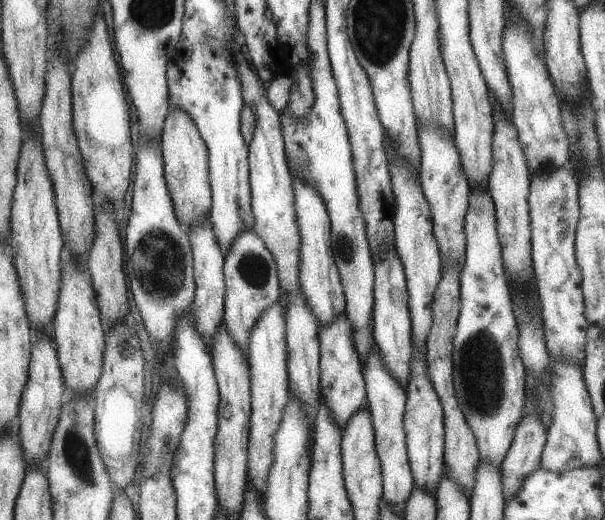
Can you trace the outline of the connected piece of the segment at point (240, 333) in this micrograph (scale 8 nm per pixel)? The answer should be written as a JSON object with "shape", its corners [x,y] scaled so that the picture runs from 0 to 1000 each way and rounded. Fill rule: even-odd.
{"shape":[[[405,442],[393,450],[379,473],[370,494],[367,513],[370,537],[370,604],[367,621],[385,654],[385,660],[397,671],[402,685],[408,685],[410,698],[410,648],[413,633],[435,596],[440,596],[451,581],[458,579],[463,567],[456,510],[451,490],[438,475],[435,462],[421,452],[418,442]]]}

